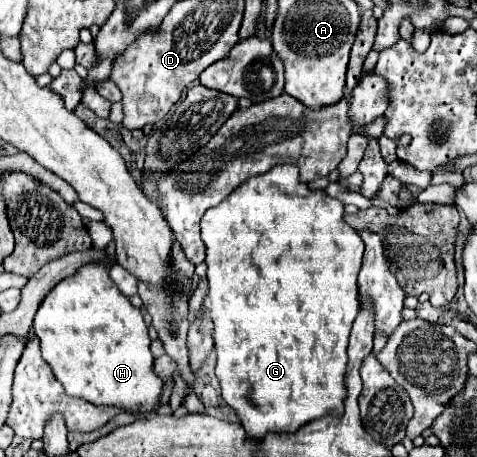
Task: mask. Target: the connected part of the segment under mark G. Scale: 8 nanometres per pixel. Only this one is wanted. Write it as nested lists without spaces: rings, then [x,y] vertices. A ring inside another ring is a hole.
[[[282,163],[264,175],[250,177],[224,203],[210,207],[200,229],[206,245],[210,317],[218,353],[216,377],[222,385],[222,399],[236,409],[248,435],[296,431],[310,419],[342,415],[346,347],[360,309],[356,277],[364,253],[360,235],[344,223],[344,205],[326,191],[312,191],[308,183],[300,183],[298,167]]]

